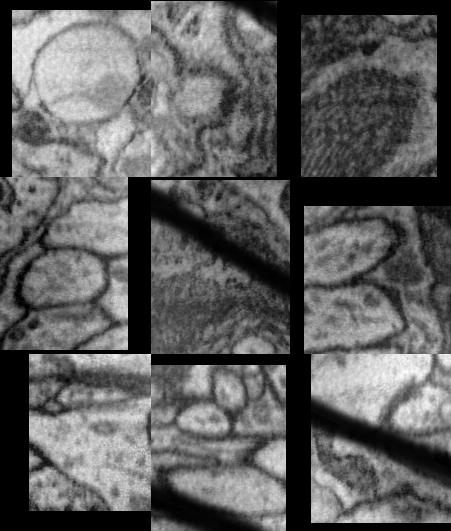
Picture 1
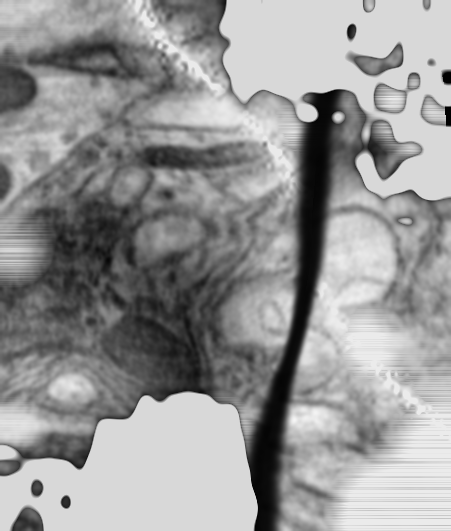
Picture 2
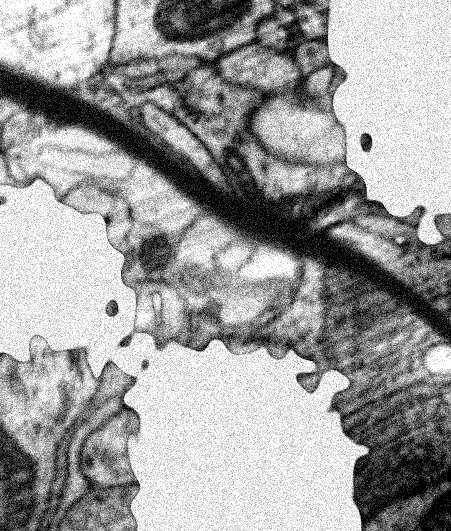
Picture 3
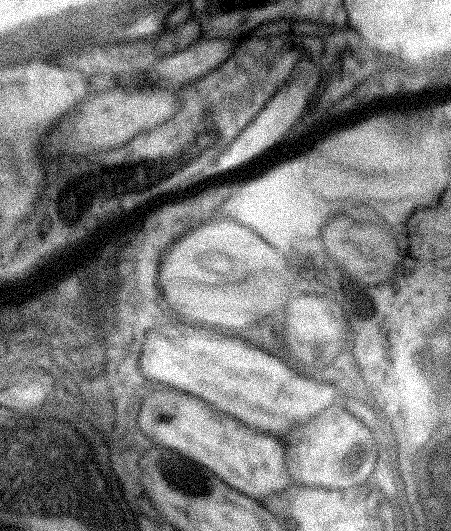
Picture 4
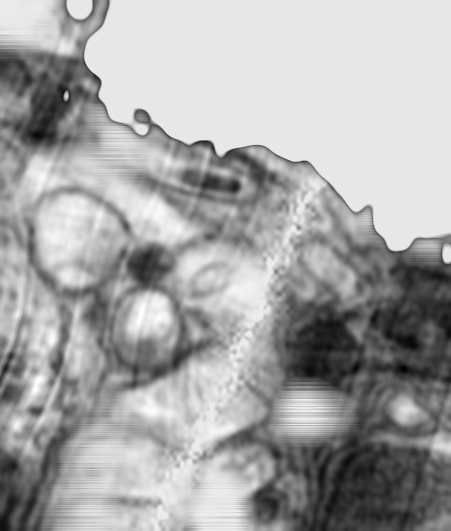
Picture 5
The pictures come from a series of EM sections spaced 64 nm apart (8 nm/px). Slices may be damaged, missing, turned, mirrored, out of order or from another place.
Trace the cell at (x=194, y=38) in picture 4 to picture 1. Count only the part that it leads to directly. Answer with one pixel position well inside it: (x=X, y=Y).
(x=227, y=391)

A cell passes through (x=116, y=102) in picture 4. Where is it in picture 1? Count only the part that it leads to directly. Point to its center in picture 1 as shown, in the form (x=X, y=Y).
(x=239, y=489)

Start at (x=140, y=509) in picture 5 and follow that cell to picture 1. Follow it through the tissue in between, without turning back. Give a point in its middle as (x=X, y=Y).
(x=39, y=343)

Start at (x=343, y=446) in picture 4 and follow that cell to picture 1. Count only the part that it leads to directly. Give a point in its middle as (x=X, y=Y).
(x=63, y=276)

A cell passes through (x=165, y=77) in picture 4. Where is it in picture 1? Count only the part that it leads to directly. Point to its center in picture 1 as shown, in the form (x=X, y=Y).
(x=205, y=418)

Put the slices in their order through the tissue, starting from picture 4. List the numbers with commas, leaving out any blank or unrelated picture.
4, 3, 5, 2, 1

